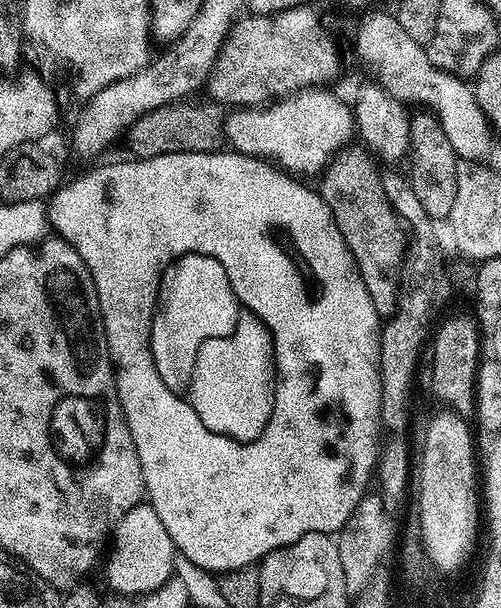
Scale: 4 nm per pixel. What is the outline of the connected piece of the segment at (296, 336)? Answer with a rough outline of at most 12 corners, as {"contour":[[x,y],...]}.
{"contour":[[99,165],[95,284],[146,500],[222,575],[335,535],[381,318],[322,192]]}

